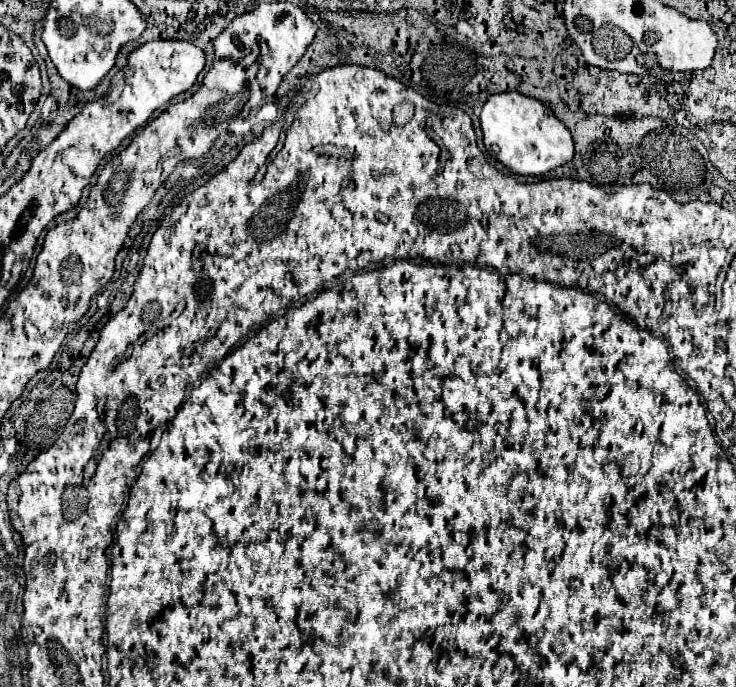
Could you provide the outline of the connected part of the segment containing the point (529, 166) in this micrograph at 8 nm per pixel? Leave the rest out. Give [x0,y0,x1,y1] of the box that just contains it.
[479,90,575,176]

